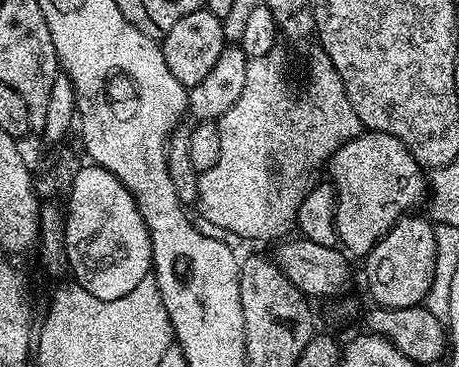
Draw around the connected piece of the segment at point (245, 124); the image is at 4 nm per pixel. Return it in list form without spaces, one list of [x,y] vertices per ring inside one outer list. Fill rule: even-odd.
[[[320,51],[314,53],[309,61],[309,82],[305,85],[305,93],[298,97],[289,90],[289,81],[285,78],[285,61],[280,57],[280,52],[249,58],[247,80],[239,100],[217,121],[219,160],[215,162],[215,167],[203,171],[197,178],[199,191],[196,212],[201,212],[207,224],[222,229],[217,230],[222,234],[234,233],[245,241],[276,242],[288,238],[297,223],[299,203],[303,203],[309,194],[314,180],[313,172],[320,165],[322,168],[335,151],[343,147],[343,143],[363,132],[359,115],[355,115],[355,107],[351,107],[351,99],[347,99],[343,79],[339,79],[339,71],[335,71],[327,54]]]

